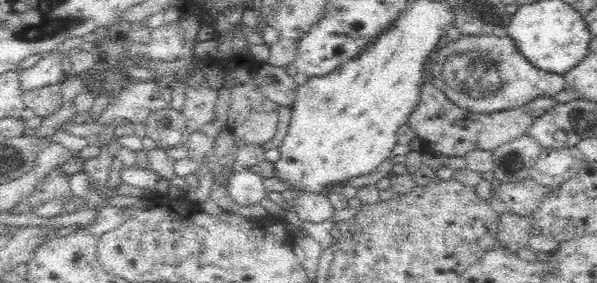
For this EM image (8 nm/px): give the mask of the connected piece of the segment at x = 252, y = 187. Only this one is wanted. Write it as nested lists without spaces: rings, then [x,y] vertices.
[[[237,168],[227,179],[227,191],[234,203],[242,207],[259,203],[268,192],[262,180],[264,177],[249,168]]]

